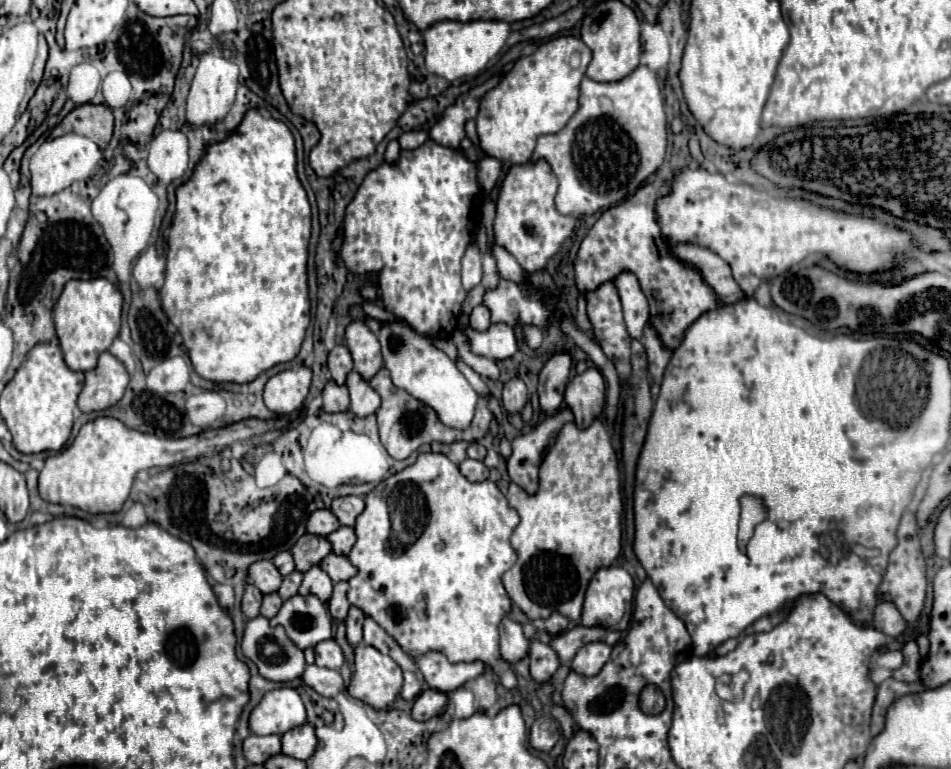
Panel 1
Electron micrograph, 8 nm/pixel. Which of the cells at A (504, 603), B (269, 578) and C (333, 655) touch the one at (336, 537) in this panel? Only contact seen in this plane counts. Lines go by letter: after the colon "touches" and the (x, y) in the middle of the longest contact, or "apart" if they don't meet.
A: touches (354, 543)
B: apart
C: apart

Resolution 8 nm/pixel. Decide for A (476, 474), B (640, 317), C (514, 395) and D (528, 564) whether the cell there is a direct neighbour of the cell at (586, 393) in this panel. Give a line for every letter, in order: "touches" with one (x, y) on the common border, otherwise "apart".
A: apart
B: apart
C: apart
D: touches (584, 427)

